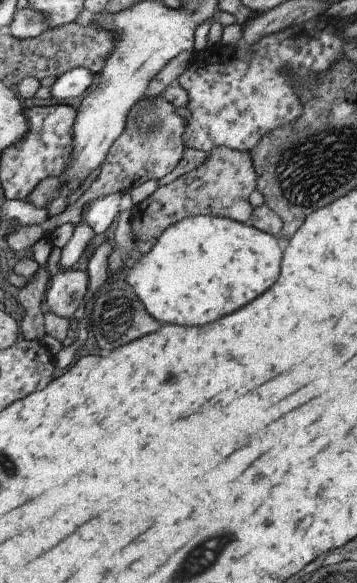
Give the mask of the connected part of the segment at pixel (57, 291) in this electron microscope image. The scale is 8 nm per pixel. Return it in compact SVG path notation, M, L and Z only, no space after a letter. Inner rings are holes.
M61 270L54 276L50 276L44 294L48 312L68 319L77 315L82 309L87 285L87 273Z

